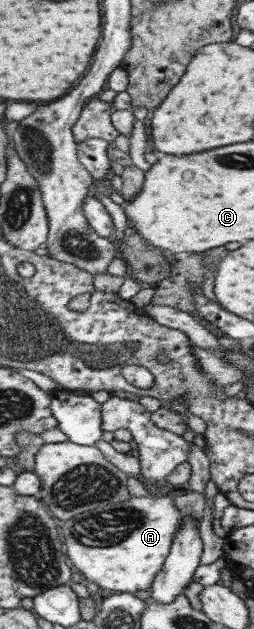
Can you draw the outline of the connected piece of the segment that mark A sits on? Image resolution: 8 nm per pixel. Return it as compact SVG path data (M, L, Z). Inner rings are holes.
M167 495L151 497L135 497L122 503L110 504L106 507L91 509L89 512L79 513L77 518L77 538L73 532L73 519L60 522L63 526L63 536L67 546L67 554L88 581L92 581L101 588L113 590L115 593L133 593L137 590L148 590L149 584L154 582L153 576L162 570L166 556L170 554L171 542L179 526L181 514L173 508Z

